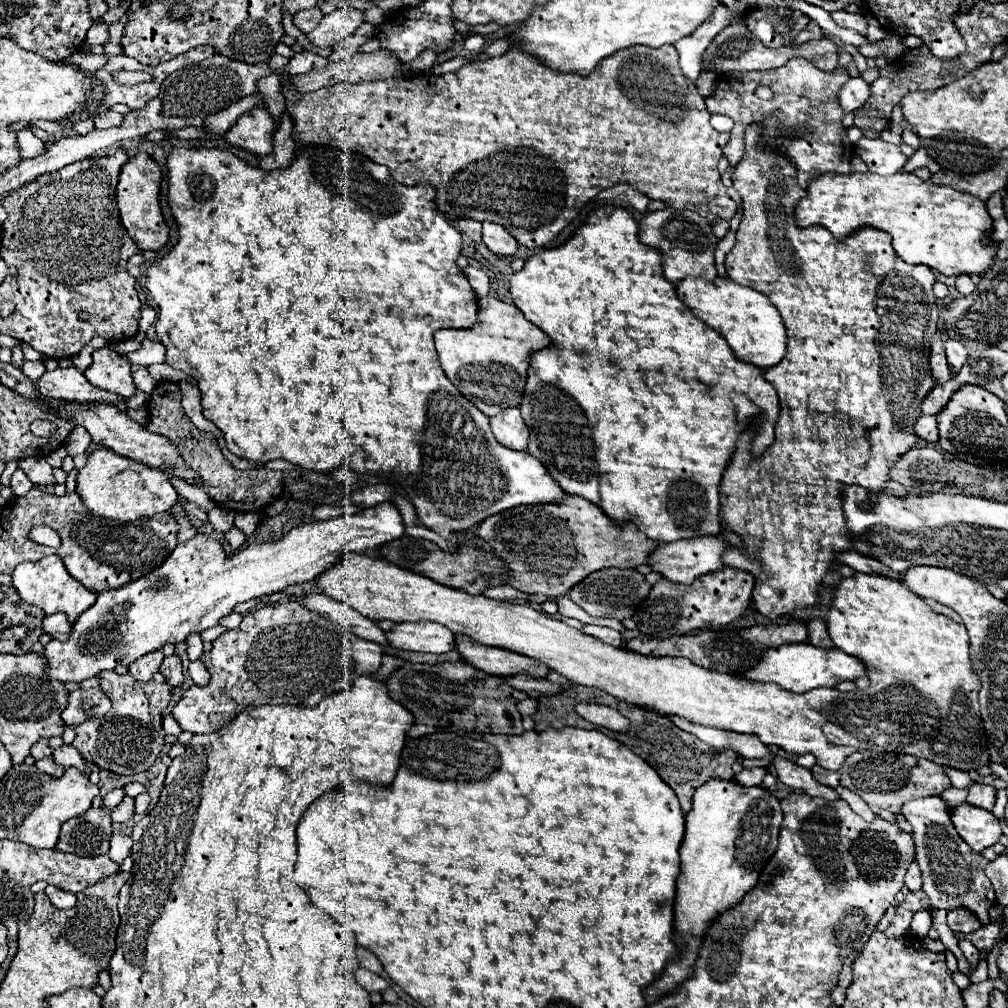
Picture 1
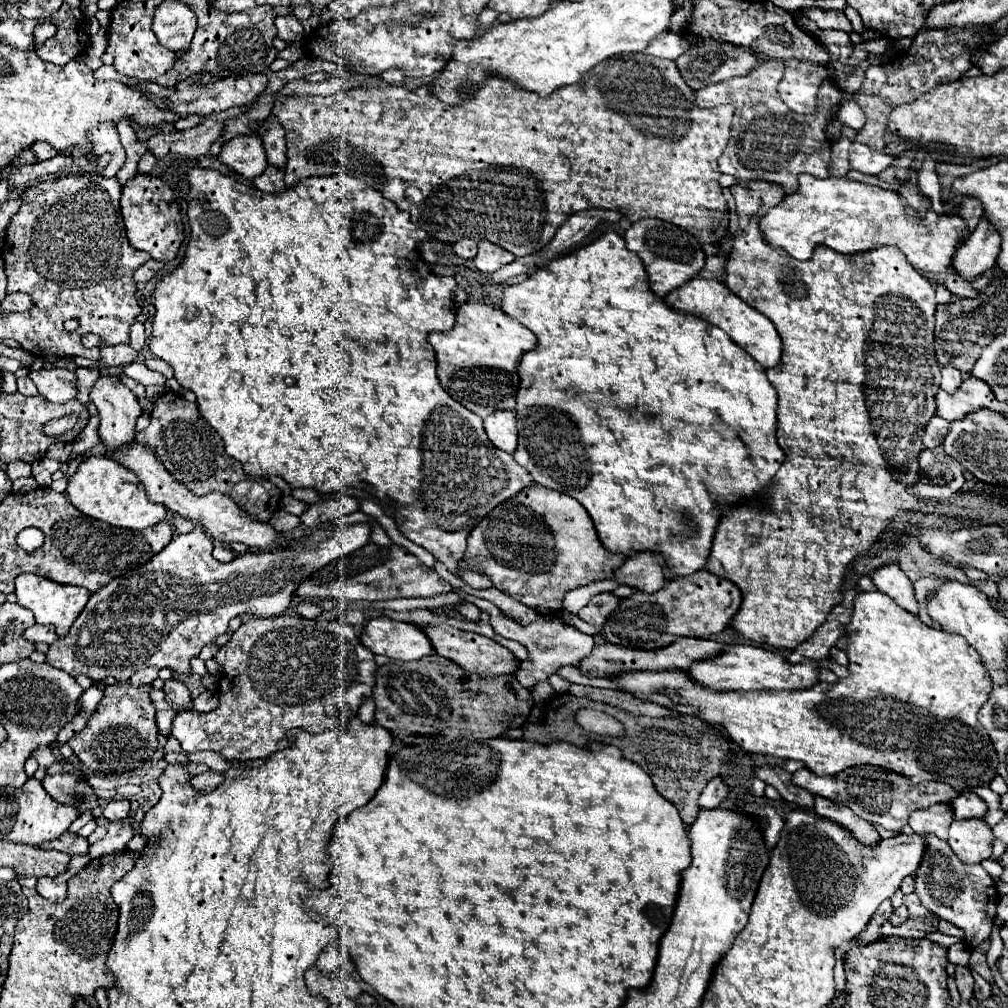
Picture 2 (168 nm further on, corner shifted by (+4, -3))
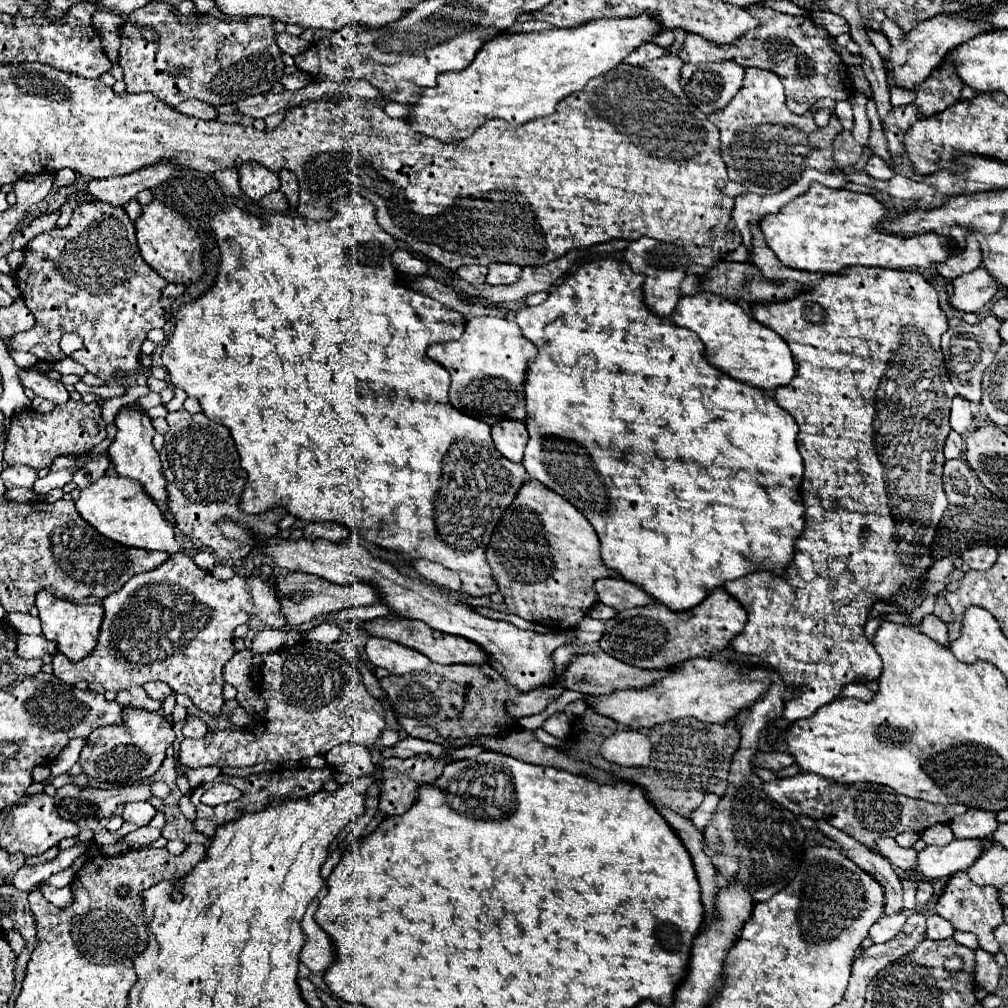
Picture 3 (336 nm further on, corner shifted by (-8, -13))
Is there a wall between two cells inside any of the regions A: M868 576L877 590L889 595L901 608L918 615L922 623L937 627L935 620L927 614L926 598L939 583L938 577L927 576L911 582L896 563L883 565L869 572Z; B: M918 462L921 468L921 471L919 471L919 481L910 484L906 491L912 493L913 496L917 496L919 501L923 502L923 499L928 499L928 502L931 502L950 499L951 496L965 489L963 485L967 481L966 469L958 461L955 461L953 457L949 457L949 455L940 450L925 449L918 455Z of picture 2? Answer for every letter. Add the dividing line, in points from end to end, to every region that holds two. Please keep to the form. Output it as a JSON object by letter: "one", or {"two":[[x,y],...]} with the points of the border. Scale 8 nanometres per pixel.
{"A":{"two":[[914,582],[913,593],[917,603],[918,614]]},"B":"one"}

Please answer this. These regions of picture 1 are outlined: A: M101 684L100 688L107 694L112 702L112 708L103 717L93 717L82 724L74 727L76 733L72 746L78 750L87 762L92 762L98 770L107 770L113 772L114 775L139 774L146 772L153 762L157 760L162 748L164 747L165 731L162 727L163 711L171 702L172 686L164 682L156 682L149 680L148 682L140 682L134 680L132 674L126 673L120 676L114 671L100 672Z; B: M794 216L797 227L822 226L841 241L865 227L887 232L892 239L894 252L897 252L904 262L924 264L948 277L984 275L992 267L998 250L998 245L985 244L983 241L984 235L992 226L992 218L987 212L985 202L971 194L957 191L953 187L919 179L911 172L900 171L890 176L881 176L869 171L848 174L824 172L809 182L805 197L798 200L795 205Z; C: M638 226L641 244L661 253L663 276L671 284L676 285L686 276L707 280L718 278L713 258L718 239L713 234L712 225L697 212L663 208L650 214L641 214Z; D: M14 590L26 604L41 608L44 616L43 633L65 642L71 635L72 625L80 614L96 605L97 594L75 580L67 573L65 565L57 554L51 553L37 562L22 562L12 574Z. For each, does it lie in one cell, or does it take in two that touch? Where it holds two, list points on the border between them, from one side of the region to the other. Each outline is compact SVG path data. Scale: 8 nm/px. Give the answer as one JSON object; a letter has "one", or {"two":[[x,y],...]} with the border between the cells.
{"A":"one","B":"one","C":"one","D":{"two":[[46,615],[60,611],[72,624]]}}

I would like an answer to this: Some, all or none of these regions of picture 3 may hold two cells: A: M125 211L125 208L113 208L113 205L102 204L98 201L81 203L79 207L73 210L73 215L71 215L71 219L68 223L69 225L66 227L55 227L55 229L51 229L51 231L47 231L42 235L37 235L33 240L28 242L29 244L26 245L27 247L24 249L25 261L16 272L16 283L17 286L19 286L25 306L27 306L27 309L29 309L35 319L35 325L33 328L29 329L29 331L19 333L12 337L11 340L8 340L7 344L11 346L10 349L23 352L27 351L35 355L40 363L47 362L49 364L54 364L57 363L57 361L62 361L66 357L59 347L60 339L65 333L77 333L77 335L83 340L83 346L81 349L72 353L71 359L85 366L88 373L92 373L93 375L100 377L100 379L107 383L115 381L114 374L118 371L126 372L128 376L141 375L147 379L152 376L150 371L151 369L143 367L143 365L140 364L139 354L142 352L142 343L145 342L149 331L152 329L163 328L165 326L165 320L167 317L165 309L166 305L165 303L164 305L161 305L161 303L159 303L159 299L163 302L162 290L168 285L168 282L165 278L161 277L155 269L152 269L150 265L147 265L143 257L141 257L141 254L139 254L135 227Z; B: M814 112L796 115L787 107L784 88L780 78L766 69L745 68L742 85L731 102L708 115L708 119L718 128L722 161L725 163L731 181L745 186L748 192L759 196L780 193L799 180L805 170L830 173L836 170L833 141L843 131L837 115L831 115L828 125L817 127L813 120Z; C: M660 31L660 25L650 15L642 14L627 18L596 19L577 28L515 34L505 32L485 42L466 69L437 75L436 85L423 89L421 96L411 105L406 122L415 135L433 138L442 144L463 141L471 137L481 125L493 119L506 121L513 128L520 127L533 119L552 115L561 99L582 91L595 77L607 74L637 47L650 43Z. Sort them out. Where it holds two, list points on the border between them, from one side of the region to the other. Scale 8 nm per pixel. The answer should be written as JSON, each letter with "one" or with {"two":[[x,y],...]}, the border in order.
{"A":"one","B":"one","C":"one"}

